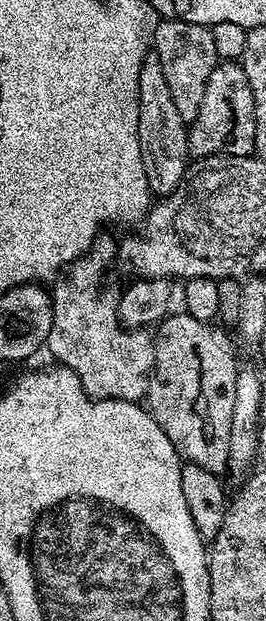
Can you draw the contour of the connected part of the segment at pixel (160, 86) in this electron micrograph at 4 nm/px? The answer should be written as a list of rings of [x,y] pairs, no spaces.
[[[147,53],[142,62],[140,84],[138,85],[138,135],[140,152],[150,193],[154,196],[170,194],[183,182],[188,169],[190,143],[188,141],[188,123],[176,109],[176,100],[172,100],[172,88],[164,76],[162,61],[157,53]]]

